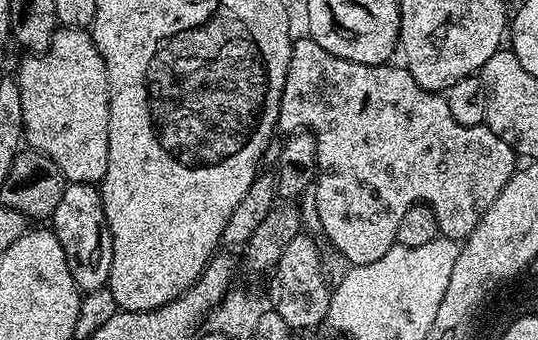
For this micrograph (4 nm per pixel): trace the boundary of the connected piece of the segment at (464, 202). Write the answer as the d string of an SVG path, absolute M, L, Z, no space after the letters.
M306 37L306 38L302 38L302 39L300 39L300 40L299 40L299 41L295 41L295 42L293 42L293 44L292 44L292 55L291 55L291 56L290 56L290 66L289 66L289 67L288 67L288 75L287 75L287 76L286 76L286 78L285 78L285 79L284 79L284 91L283 91L283 92L282 92L282 98L281 98L281 99L280 99L280 111L279 111L279 112L278 112L278 124L277 124L277 128L278 128L278 129L279 129L279 130L281 130L281 132L282 132L282 129L283 129L283 131L284 131L284 132L285 132L285 133L283 133L283 134L286 134L286 135L290 135L290 134L293 134L293 133L294 133L294 132L295 132L295 131L301 131L301 130L309 130L309 131L310 131L310 130L312 130L312 132L313 132L313 135L314 135L314 137L315 137L315 143L316 143L316 144L318 144L318 146L317 146L317 147L316 147L316 155L317 155L317 156L318 156L318 163L317 163L317 170L316 170L316 180L315 180L315 181L314 181L314 182L313 182L313 185L312 185L312 194L313 194L313 193L314 193L314 209L315 209L315 211L316 211L316 212L318 212L318 221L319 221L319 223L320 223L320 224L322 224L322 229L323 229L323 231L324 231L324 232L326 232L326 237L327 237L327 239L328 239L328 240L330 240L330 241L331 241L331 243L332 243L332 244L334 244L334 245L335 245L335 247L336 247L336 248L338 248L338 249L339 249L339 251L340 251L340 252L342 252L342 253L343 253L343 255L344 255L344 256L346 256L346 257L347 257L347 259L348 259L348 260L350 260L350 262L349 262L349 264L350 264L350 265L351 265L351 266L355 266L355 265L367 265L367 264L368 264L368 263L376 263L376 259L380 259L380 255L384 255L384 254L385 254L385 253L386 253L386 252L387 252L387 251L388 251L388 250L389 250L389 249L391 249L391 248L392 248L392 246L394 246L394 244L395 244L395 243L396 243L396 242L397 242L397 240L398 240L398 228L399 228L399 227L400 227L400 219L404 219L404 211L408 211L408 210L409 210L409 209L411 209L411 208L412 208L412 207L413 207L413 205L414 205L414 204L416 204L416 203L417 203L417 204L420 204L420 205L427 205L427 207L428 207L428 208L430 208L430 209L431 209L431 210L432 210L432 212L433 212L433 213L434 213L434 214L435 214L435 215L436 215L436 223L437 223L437 224L438 224L438 231L439 231L439 234L441 234L441 236L444 236L444 237L449 237L449 238L451 238L451 239L464 239L464 238L466 238L466 236L468 236L468 234L470 234L470 233L471 233L471 232L472 232L472 230L473 230L473 229L474 229L474 228L475 228L475 227L476 227L476 223L477 223L477 222L478 222L478 220L479 220L479 219L481 219L481 218L482 218L482 212L484 212L484 210L486 210L486 208L488 208L488 207L489 207L489 205L491 205L491 204L492 204L492 203L493 203L493 201L494 201L494 200L495 200L495 199L496 199L496 195L500 195L500 191L504 191L504 187L505 187L505 186L506 186L506 184L507 184L507 183L508 183L508 179L509 179L509 178L510 178L510 177L511 177L511 175L513 175L513 174L514 174L514 172L515 172L515 171L516 171L516 164L515 164L515 165L514 165L514 159L515 159L515 160L516 160L516 150L515 150L515 148L514 148L514 147L513 147L513 146L511 146L511 145L509 145L509 144L508 144L508 143L506 143L506 142L505 142L505 141L504 141L504 139L500 139L500 136L499 136L499 135L496 135L496 134L494 134L494 133L493 133L493 131L492 131L492 130L490 130L490 129L489 129L489 127L488 127L488 126L487 126L487 125L486 125L486 124L485 124L485 123L483 123L483 124L480 124L480 125L461 125L461 124L460 124L460 123L456 123L456 119L452 119L452 111L448 111L448 103L447 103L447 102L446 102L446 99L445 99L445 96L443 96L443 94L442 94L442 93L430 93L430 92L429 92L429 91L428 91L428 90L426 90L426 89L422 89L422 88L420 88L420 86L418 86L418 85L417 85L417 83L416 83L416 82L415 82L415 81L414 81L414 80L413 80L413 79L412 79L412 75L411 75L411 74L410 74L410 73L409 73L409 72L408 72L408 70L406 70L406 68L405 68L405 67L403 67L403 66L402 66L402 65L401 65L401 64L398 64L398 65L394 65L394 64L395 64L395 63L387 63L387 64L385 64L385 65L365 65L365 64L364 64L364 63L352 63L352 62L351 62L351 61L349 61L349 60L348 60L348 59L340 59L340 58L339 58L339 57L337 57L337 56L336 56L336 55L332 55L332 54L331 54L331 53L329 53L329 52L328 52L328 51L324 51L324 47L320 47L320 43L316 43L316 42L315 42L315 41L314 41L314 40L313 40L313 39L311 39L311 37Z

